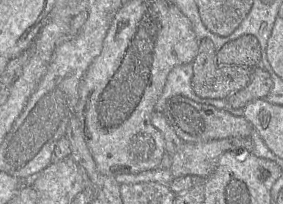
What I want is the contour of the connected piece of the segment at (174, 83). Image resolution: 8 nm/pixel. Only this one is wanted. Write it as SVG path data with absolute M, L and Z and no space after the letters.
M192 63L175 66L168 74L163 91L156 101L154 112L162 112L169 98L181 95L201 104L212 105L234 116L243 117L242 108L233 108L226 99L210 99L197 96L191 85L193 75Z

